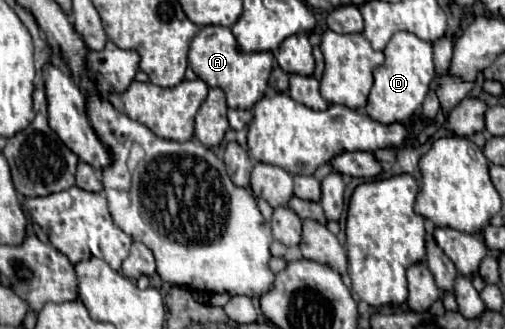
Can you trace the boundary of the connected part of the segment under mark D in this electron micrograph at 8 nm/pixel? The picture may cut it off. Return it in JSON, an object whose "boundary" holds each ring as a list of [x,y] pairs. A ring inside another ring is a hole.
{"boundary":[[[397,32],[385,48],[385,64],[375,70],[375,82],[365,106],[365,112],[379,124],[403,124],[413,118],[423,106],[423,100],[433,84],[433,44],[417,38],[411,32]]]}

